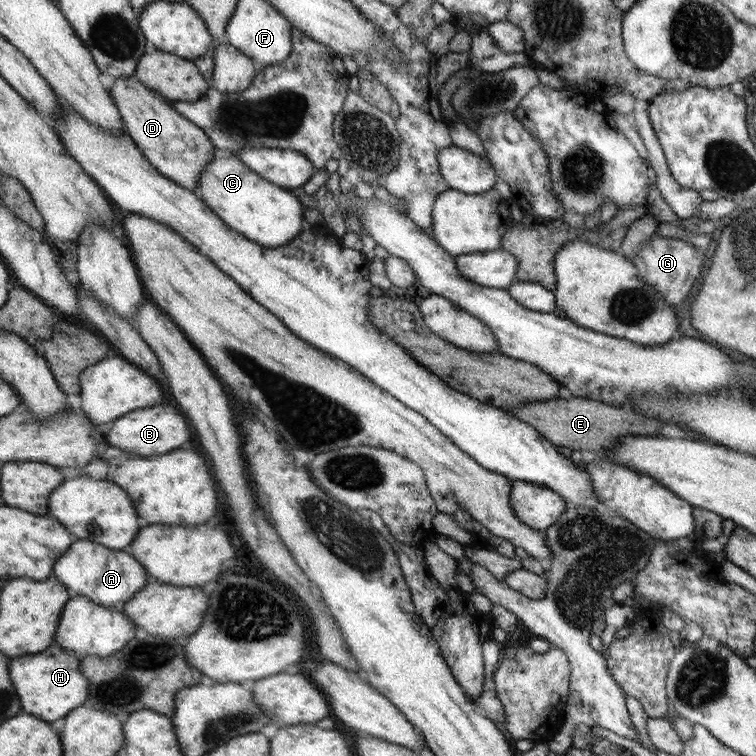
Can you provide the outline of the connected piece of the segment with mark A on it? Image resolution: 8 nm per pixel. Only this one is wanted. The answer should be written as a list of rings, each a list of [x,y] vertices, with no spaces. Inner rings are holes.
[[[76,539],[69,549],[57,558],[53,566],[54,576],[71,592],[89,598],[98,606],[122,609],[133,596],[150,581],[147,572],[132,554],[122,550],[110,550],[91,540]]]

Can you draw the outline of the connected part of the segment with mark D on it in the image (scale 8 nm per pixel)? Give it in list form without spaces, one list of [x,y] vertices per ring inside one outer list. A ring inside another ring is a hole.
[[[136,75],[116,78],[110,93],[120,108],[121,118],[126,124],[125,132],[137,143],[138,150],[166,178],[174,180],[186,190],[196,192],[198,181],[214,156],[215,147],[205,130],[184,118],[170,106],[168,99],[150,90]]]

